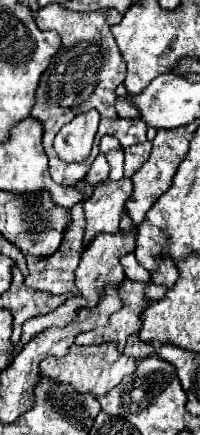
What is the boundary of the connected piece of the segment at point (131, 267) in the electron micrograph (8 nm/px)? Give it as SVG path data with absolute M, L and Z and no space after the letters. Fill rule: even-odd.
M133 255L121 257L121 263L123 263L123 267L125 267L127 279L131 279L131 281L151 281L149 271L147 271L147 269L141 269L141 267L137 265L137 259L135 259Z

